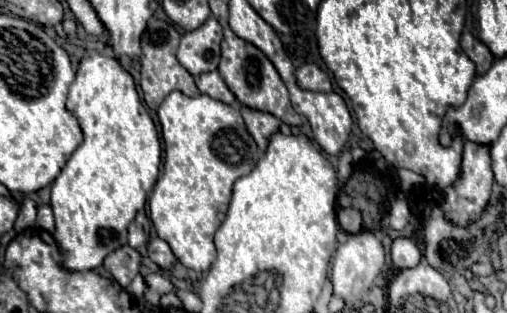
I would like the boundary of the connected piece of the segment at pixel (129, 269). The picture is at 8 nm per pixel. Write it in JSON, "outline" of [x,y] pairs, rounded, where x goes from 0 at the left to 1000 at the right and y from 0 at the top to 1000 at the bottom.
{"outline":[[[239,786],[215,824],[207,824],[207,856],[223,875],[223,888],[250,927],[258,895],[274,875],[278,812],[258,786]]]}

